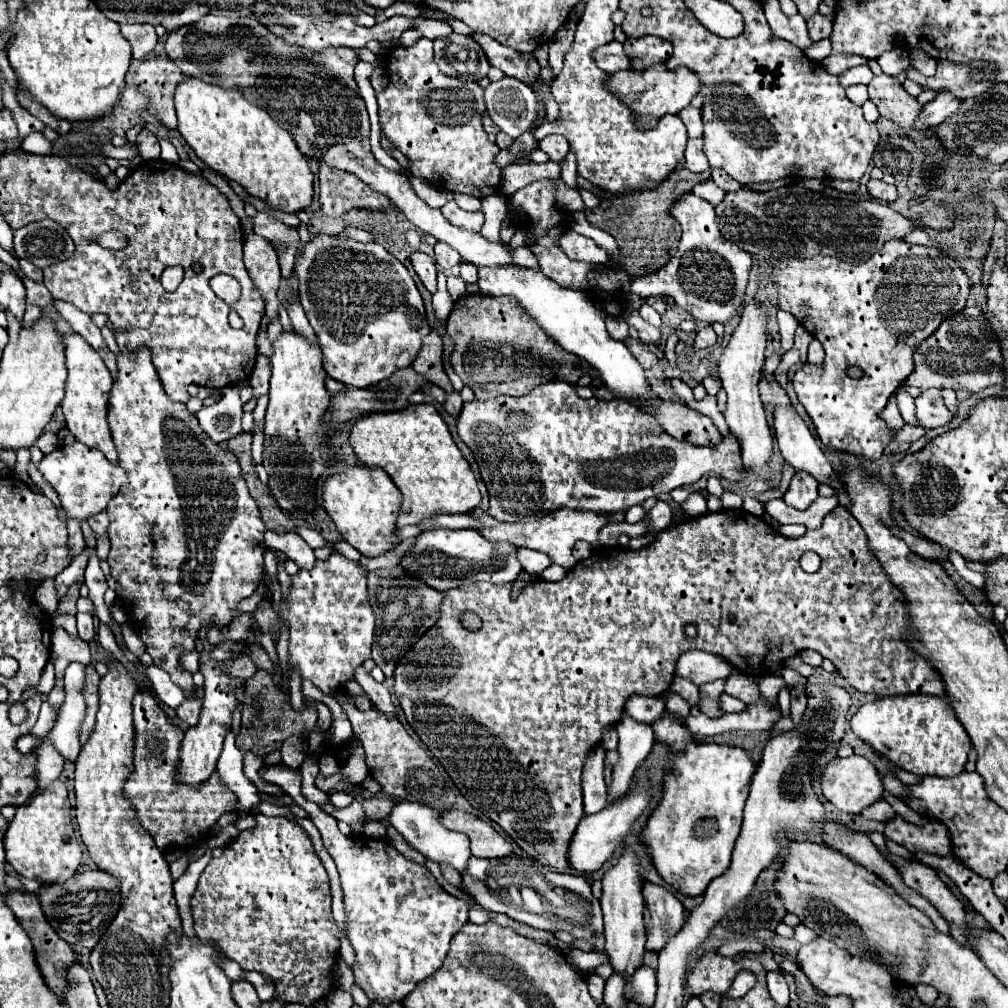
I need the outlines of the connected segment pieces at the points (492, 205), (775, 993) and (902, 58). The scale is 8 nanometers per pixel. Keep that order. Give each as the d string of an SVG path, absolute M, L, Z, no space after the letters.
M489 195L489 197L485 197L485 199L483 199L483 207L481 207L481 211L485 213L485 225L483 225L483 229L481 229L481 235L483 235L485 239L493 241L493 243L501 243L501 245L505 245L505 243L501 241L501 237L499 237L501 223L507 219L507 201L505 201L505 197L503 197L503 195Z
M769 971L767 973L767 987L777 1005L789 1005L789 987L785 983L785 977L781 971Z
M903 49L881 53L877 57L877 63L881 65L883 71L891 71L891 75L899 75L903 69L909 67L909 59L907 59L907 53L903 53Z

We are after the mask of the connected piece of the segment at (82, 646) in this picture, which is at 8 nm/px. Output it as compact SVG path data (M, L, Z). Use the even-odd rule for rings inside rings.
M63 627L53 629L51 649L57 653L57 661L55 661L55 677L57 679L63 677L63 673L71 661L91 661L89 645L85 641L81 641L79 637L77 639L69 637Z

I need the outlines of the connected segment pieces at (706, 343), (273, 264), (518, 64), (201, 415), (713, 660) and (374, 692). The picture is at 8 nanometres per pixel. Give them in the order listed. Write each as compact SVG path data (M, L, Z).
M705 325L705 327L701 327L701 329L697 331L697 337L695 337L695 349L711 347L711 345L715 345L715 341L717 341L717 335L715 335L713 327L711 327L711 325Z
M247 235L245 245L245 267L249 277L253 279L257 291L265 299L265 313L269 321L277 317L277 289L281 281L279 263L275 259L275 249L271 249L271 243L259 235Z
M473 33L471 37L473 37L473 41L477 41L481 45L481 49L485 51L489 63L493 67L501 69L505 75L521 79L527 85L531 85L537 79L537 61L535 61L533 55L517 53L517 51L513 51L513 49L497 43L489 35Z
M227 387L225 395L219 403L211 407L203 407L201 411L195 413L199 419L201 429L215 441L223 443L239 433L243 433L241 425L241 415L243 415L243 403L239 399L239 389L237 387Z
M687 651L677 661L677 675L689 679L695 685L711 683L719 677L729 677L731 667L719 655L705 651Z
M363 667L357 669L357 675L355 675L355 681L363 687L363 691L369 695L371 703L375 705L375 709L379 709L381 713L389 715L389 717L397 717L397 711L395 711L395 705L391 701L391 693L387 691L385 685L377 683Z

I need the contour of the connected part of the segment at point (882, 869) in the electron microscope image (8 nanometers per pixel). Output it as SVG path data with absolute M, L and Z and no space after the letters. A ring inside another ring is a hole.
M825 823L825 843L829 845L829 847L833 847L833 849L837 849L837 851L841 851L841 853L845 853L851 861L855 861L855 863L859 863L859 865L863 865L865 869L869 869L871 873L875 873L879 879L883 879L889 887L893 887L895 889L895 893L897 895L901 895L909 905L913 905L913 907L917 907L919 911L923 911L931 921L933 921L933 925L941 931L941 933L949 934L951 933L951 927L949 927L949 923L947 923L947 919L945 917L941 917L941 913L923 897L923 895L919 895L917 891L911 891L905 883L903 883L903 879L901 879L901 875L899 875L899 871L879 853L879 849L871 843L871 839L865 835L865 833L855 833L855 831L849 831L849 829L845 829L845 827L841 827L841 825L837 825L837 823Z

